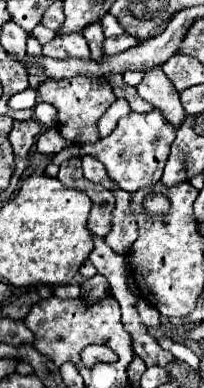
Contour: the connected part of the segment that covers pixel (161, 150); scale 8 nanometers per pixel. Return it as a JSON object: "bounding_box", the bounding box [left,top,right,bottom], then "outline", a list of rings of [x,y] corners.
{"bounding_box":[45,108,175,194],"outline":[[[155,108],[147,114],[137,114],[131,112],[125,118],[119,120],[117,128],[103,140],[95,142],[95,144],[76,145],[73,144],[63,149],[58,154],[49,156],[45,164],[54,163],[61,165],[65,160],[72,157],[90,154],[96,158],[101,158],[101,162],[105,164],[109,176],[113,180],[117,180],[119,188],[133,194],[141,188],[151,188],[161,180],[165,162],[169,158],[169,148],[173,144],[175,138],[175,130],[169,126],[169,122],[165,122],[165,116]]]}

